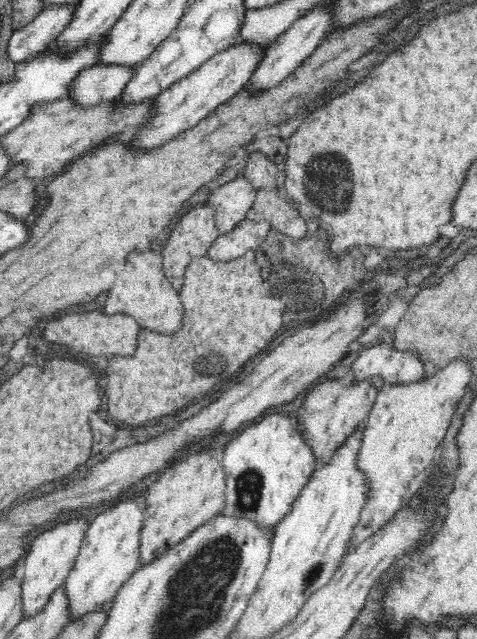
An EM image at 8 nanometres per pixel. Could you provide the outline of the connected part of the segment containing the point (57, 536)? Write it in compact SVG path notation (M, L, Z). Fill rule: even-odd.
M82 514L42 532L38 538L34 536L34 540L28 546L26 560L20 561L20 567L24 573L22 578L23 618L31 617L32 614L40 611L45 602L48 602L49 596L68 578L80 552L86 530L88 530L88 522L86 522L86 516Z

